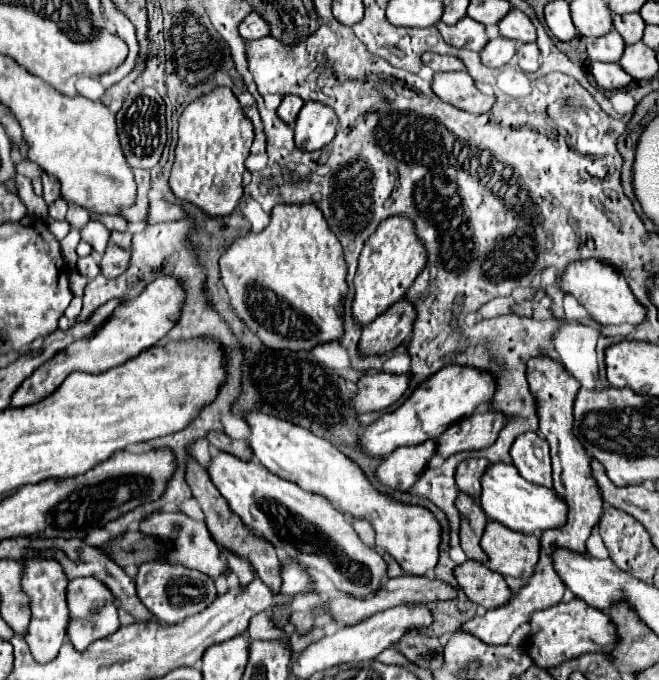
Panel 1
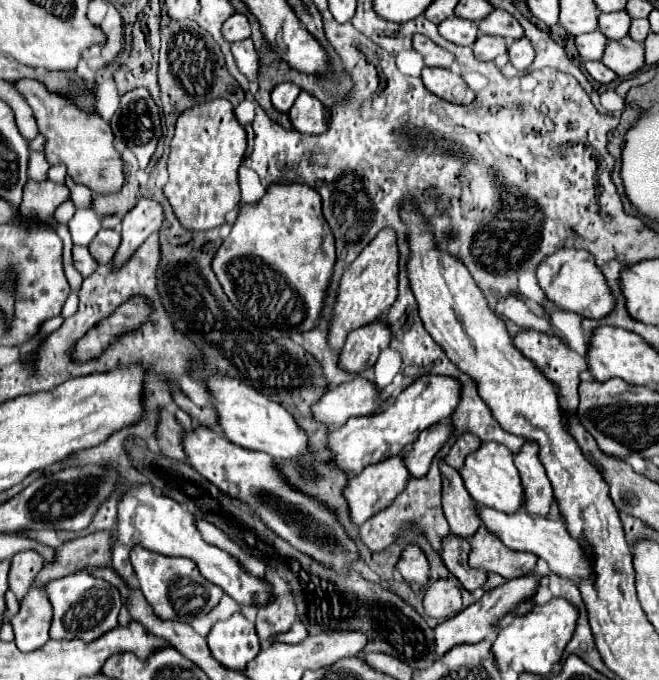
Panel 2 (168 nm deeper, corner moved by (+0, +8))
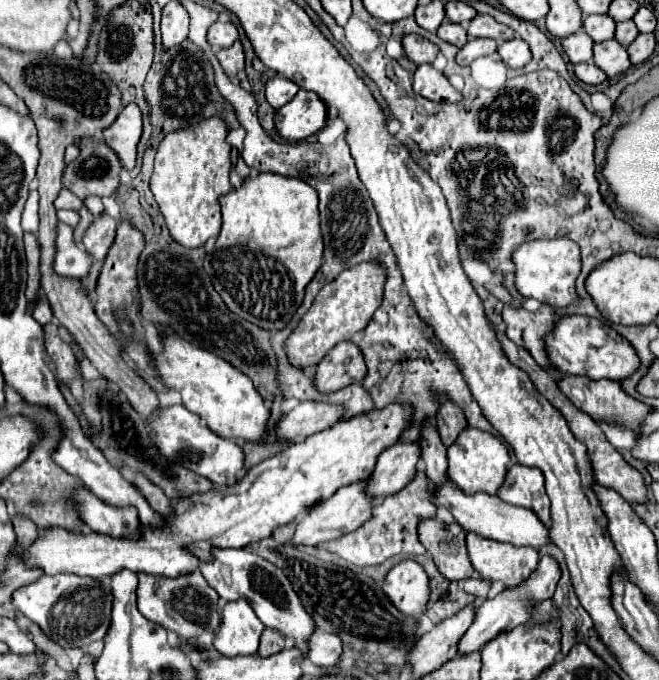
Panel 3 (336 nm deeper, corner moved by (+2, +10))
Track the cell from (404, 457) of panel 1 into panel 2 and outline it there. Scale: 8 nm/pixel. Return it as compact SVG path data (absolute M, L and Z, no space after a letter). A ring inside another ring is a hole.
M401 454L393 456L393 458L385 460L385 462L379 462L379 464L371 464L359 476L349 478L349 482L347 482L345 490L343 490L343 498L347 500L351 520L357 526L361 526L365 520L375 516L375 512L381 512L383 508L387 508L395 500L395 496L399 492L403 492L407 480L409 480L409 472L401 462Z

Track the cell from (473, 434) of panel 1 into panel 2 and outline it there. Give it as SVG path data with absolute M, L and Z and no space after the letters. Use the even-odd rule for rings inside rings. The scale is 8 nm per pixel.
M447 422L433 424L431 428L421 432L421 436L415 440L411 450L403 452L403 464L407 466L411 478L423 478L429 472L433 456L449 440L451 432L453 432L453 426Z

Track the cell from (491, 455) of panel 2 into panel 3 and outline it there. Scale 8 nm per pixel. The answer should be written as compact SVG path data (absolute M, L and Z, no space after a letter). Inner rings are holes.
M467 428L459 434L457 442L447 448L447 458L449 458L449 480L453 480L465 494L497 494L501 484L505 482L505 474L509 470L509 450L507 446L495 438L489 432L477 430L477 428Z

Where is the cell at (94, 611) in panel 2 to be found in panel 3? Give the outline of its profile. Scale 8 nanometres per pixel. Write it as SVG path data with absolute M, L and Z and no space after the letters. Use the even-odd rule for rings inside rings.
M77 574L41 576L37 582L19 588L13 594L13 606L27 618L37 622L41 630L63 648L83 648L95 640L103 640L111 626L111 588L99 580Z

